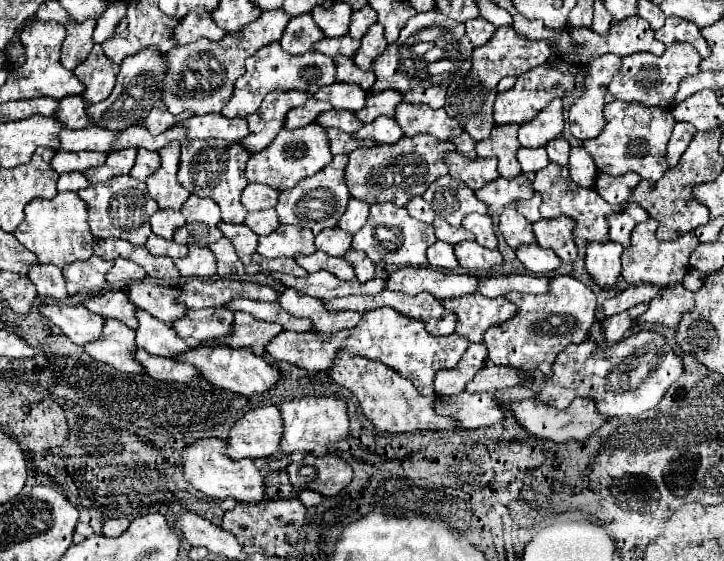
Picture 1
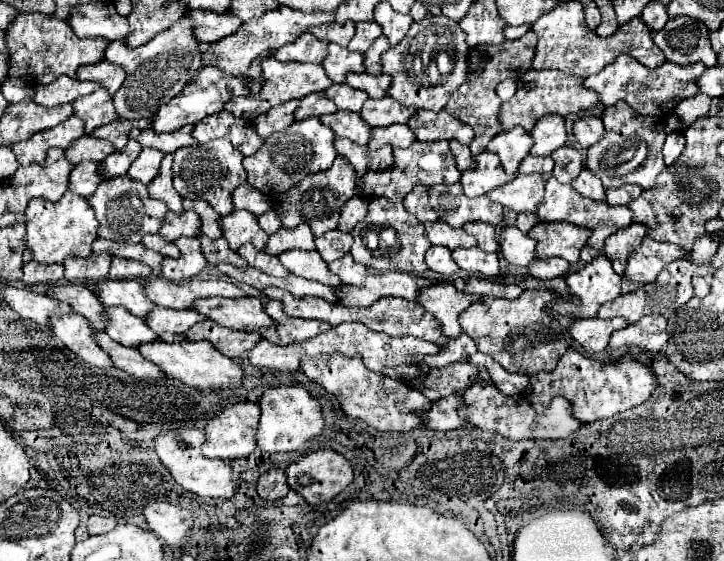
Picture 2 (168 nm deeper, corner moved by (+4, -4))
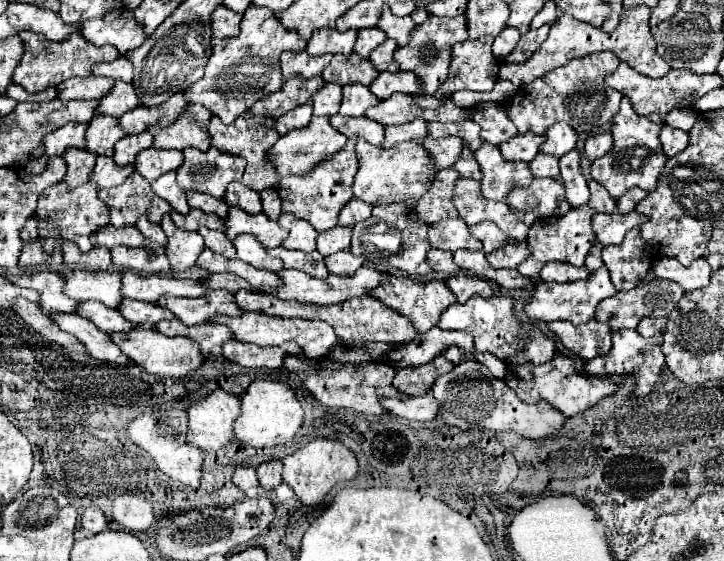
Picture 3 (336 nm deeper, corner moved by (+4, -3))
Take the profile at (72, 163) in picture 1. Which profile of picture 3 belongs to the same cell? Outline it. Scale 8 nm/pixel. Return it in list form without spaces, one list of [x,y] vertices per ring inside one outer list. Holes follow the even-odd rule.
[[[94,116],[92,122],[88,124],[88,130],[86,130],[86,148],[90,152],[102,154],[102,156],[112,156],[114,144],[124,136],[126,136],[126,132],[118,124],[118,118]]]

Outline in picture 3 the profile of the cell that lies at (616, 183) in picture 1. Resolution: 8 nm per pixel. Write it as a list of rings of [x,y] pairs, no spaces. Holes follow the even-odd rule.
[[[632,188],[630,192],[626,192],[626,194],[618,200],[618,212],[622,212],[622,214],[632,212],[632,210],[636,208],[636,204],[638,204],[644,196],[646,196],[644,190],[640,190],[640,188]]]

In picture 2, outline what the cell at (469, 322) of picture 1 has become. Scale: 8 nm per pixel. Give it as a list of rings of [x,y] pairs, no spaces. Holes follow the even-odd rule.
[[[438,283],[434,287],[422,289],[420,297],[416,299],[420,305],[424,305],[442,325],[442,331],[448,339],[454,339],[462,335],[462,325],[458,317],[474,303],[482,301],[482,297],[466,295],[458,291],[452,283]]]

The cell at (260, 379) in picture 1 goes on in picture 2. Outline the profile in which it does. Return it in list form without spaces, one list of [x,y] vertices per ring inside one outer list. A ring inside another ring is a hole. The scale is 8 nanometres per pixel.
[[[188,339],[174,341],[174,343],[154,341],[154,343],[140,345],[138,351],[146,359],[150,359],[154,365],[158,365],[168,377],[174,377],[188,387],[196,387],[196,389],[238,389],[238,387],[242,387],[242,381],[244,381],[244,371],[240,367],[240,363],[232,357],[218,353],[218,349],[214,349],[210,345],[210,341],[188,341]]]

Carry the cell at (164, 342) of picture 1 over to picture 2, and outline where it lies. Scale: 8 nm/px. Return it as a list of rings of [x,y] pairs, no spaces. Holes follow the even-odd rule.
[[[110,307],[108,309],[108,327],[106,327],[106,333],[116,343],[132,347],[132,349],[136,349],[142,343],[150,343],[150,341],[158,341],[160,339],[146,325],[144,319],[138,319],[130,311],[118,309],[118,307]]]

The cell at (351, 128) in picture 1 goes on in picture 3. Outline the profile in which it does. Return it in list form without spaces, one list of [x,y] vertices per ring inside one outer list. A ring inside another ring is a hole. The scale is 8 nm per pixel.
[[[334,114],[334,116],[330,116],[330,124],[338,132],[342,132],[346,138],[360,136],[374,146],[382,146],[382,142],[384,142],[384,126],[366,118],[366,116],[348,118],[348,116],[342,116],[342,114]]]

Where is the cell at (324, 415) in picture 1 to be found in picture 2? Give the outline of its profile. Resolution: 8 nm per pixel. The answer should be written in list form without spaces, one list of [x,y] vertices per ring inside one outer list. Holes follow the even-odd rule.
[[[278,387],[268,389],[260,399],[260,427],[258,427],[258,447],[270,453],[296,451],[300,445],[310,441],[312,437],[324,431],[324,413],[322,405],[316,397],[312,397],[306,389],[300,387]]]

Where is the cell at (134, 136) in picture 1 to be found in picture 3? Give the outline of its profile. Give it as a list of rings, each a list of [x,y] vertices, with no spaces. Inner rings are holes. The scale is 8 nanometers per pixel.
[[[200,104],[188,106],[178,120],[168,128],[148,128],[150,134],[154,134],[154,146],[162,150],[184,150],[188,146],[198,148],[206,152],[210,144],[208,134],[208,122],[212,118],[212,112],[202,108]]]

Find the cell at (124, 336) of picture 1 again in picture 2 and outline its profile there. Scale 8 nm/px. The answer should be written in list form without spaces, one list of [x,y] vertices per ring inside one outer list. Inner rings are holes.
[[[78,313],[70,315],[60,315],[52,319],[52,331],[54,335],[70,349],[74,351],[80,359],[94,367],[112,367],[114,363],[110,361],[110,355],[96,345],[94,341],[94,329],[86,325],[84,317],[78,317]]]

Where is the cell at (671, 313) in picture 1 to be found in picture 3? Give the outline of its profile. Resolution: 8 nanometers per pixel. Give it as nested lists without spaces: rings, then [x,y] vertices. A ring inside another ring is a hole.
[[[618,330],[616,334],[612,334],[612,350],[604,356],[598,356],[586,362],[582,368],[582,374],[584,376],[632,376],[636,382],[634,398],[640,398],[650,394],[650,390],[654,388],[654,382],[658,380],[664,368],[666,366],[664,366],[662,350],[658,346],[654,348],[654,340],[640,336],[636,330]]]

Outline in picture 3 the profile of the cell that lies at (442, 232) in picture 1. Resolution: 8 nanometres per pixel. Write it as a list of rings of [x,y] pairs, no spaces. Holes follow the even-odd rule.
[[[456,218],[456,220],[440,220],[428,228],[428,238],[432,248],[438,250],[482,250],[482,242],[474,238],[468,232],[468,226]]]

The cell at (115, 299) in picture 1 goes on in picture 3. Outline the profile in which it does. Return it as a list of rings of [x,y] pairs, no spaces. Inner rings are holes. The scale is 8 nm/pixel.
[[[42,270],[42,272],[30,272],[30,274],[22,274],[22,276],[8,276],[8,280],[16,286],[24,286],[24,288],[32,288],[40,294],[38,298],[38,306],[42,308],[42,312],[76,312],[78,302],[70,300],[64,294],[64,280],[62,276],[58,276],[56,272],[50,270]]]

